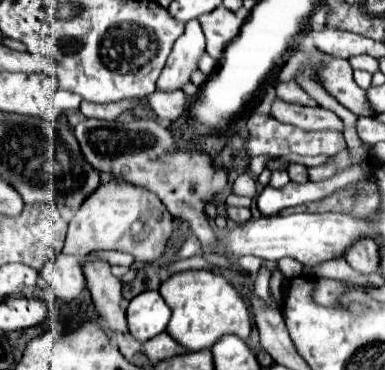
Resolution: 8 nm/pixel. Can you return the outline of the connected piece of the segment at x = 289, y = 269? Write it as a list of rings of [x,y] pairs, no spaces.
[[[279,259],[277,265],[279,265],[281,273],[283,273],[287,279],[295,277],[297,271],[299,271],[299,261],[293,261],[293,259]]]

